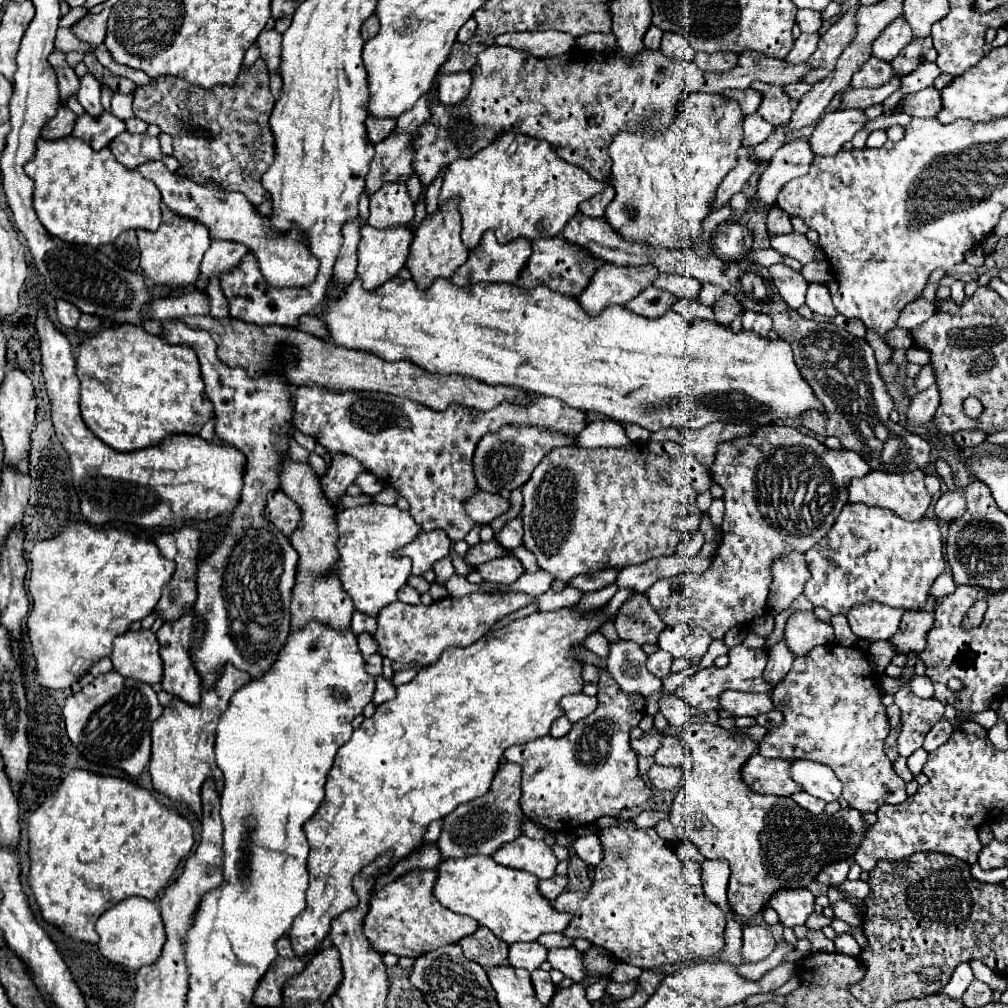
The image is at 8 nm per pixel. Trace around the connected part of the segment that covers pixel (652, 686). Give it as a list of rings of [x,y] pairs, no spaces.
[[[618,641],[610,645],[610,657],[608,657],[608,669],[622,691],[626,693],[638,693],[638,695],[650,695],[662,689],[662,681],[648,673],[646,669],[646,653],[642,647]]]

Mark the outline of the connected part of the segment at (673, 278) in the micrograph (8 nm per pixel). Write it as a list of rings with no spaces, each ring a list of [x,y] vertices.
[[[660,273],[654,285],[672,293],[676,299],[698,299],[698,293],[702,289],[702,285],[696,279],[676,273]]]

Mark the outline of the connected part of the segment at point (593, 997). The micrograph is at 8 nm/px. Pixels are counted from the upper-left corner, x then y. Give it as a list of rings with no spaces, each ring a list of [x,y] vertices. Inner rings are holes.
[[[602,979],[600,983],[594,983],[594,985],[586,987],[586,997],[588,997],[588,1001],[590,1001],[590,1003],[600,1001],[600,999],[602,999],[602,995],[604,995],[606,985],[608,985],[608,981],[606,981],[606,979]]]

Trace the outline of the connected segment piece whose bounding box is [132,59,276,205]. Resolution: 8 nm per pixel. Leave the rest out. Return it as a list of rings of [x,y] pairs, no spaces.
[[[258,59],[252,67],[242,67],[236,83],[232,87],[222,85],[214,89],[198,89],[184,79],[176,77],[158,77],[148,85],[138,85],[134,89],[132,109],[134,115],[146,123],[156,123],[164,133],[174,139],[174,157],[180,161],[182,173],[190,177],[194,183],[214,181],[224,191],[240,191],[252,205],[260,205],[268,201],[266,191],[260,185],[262,173],[268,169],[274,159],[274,145],[270,137],[270,109],[274,107],[274,97],[268,89],[268,69],[262,59]]]

